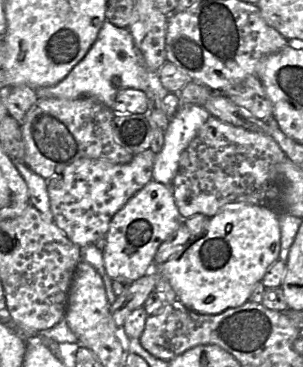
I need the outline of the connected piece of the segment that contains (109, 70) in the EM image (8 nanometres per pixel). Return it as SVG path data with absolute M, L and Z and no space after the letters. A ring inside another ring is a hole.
M105 20L93 45L65 78L52 86L32 89L36 92L38 99L75 99L82 96L92 96L112 109L117 92L127 88L141 90L145 93L155 93L161 101L169 93L161 84L158 73L151 72L146 68L143 57L136 48L128 29L116 27ZM113 77L120 79L119 86L113 86Z

